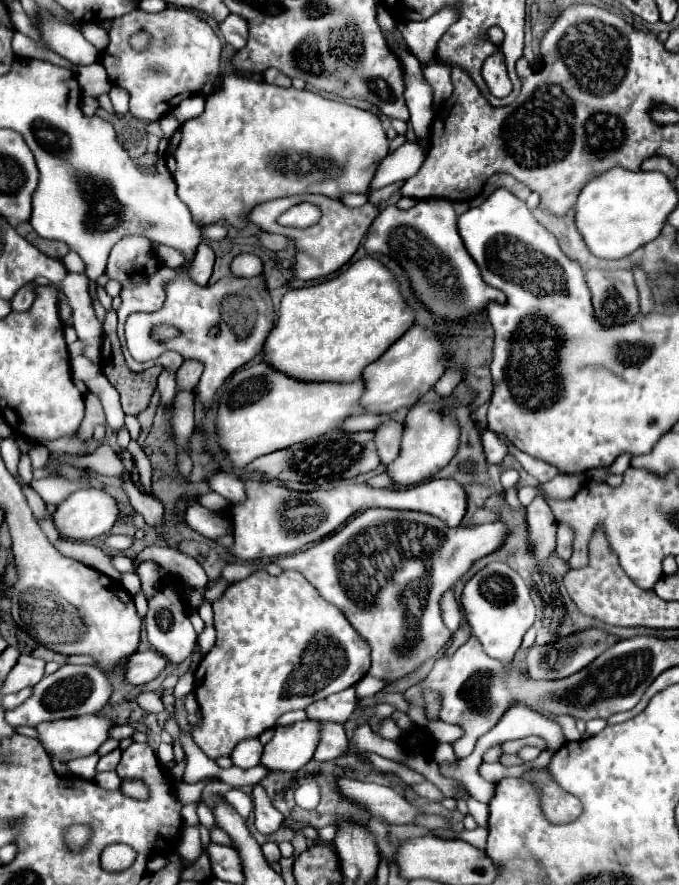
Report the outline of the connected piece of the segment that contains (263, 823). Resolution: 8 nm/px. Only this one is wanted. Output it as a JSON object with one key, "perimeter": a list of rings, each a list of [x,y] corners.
{"perimeter":[[[258,784],[252,792],[252,798],[254,798],[254,816],[256,816],[256,828],[260,834],[272,834],[276,832],[282,822],[284,822],[284,816],[272,806],[272,800],[268,798],[266,790]]]}

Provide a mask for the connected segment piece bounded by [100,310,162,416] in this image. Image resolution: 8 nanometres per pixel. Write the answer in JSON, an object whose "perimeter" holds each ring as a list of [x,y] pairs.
{"perimeter":[[[108,310],[106,312],[106,320],[104,320],[104,338],[102,338],[102,358],[100,358],[100,366],[102,366],[102,372],[106,374],[106,378],[110,380],[110,384],[118,390],[120,394],[120,400],[122,400],[122,408],[126,414],[132,414],[132,416],[138,416],[142,410],[146,410],[146,406],[150,404],[150,398],[156,390],[156,378],[158,374],[162,372],[162,366],[152,366],[140,374],[134,374],[126,362],[124,362],[124,356],[122,356],[122,350],[120,350],[120,342],[118,342],[118,336],[116,336],[116,312],[114,310]]]}

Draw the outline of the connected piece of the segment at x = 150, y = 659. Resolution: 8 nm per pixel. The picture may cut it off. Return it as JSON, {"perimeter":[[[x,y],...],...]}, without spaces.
{"perimeter":[[[154,650],[134,652],[126,662],[126,680],[130,684],[146,684],[154,680],[166,666],[166,658]]]}

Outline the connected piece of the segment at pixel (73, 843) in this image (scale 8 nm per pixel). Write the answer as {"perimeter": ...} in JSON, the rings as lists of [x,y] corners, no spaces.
{"perimeter":[[[74,824],[74,826],[64,830],[64,844],[68,848],[72,848],[72,850],[82,850],[90,842],[90,836],[92,836],[92,828],[90,826]]]}

